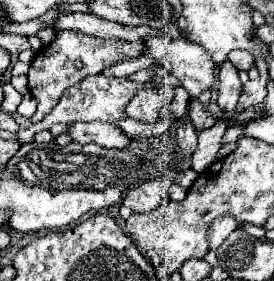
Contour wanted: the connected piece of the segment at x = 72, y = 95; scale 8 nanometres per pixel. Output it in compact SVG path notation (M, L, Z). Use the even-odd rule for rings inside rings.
M97 74L97 76L89 76L83 82L71 86L65 90L61 102L53 108L41 122L31 124L26 129L21 129L17 133L19 143L24 144L33 140L36 133L42 130L49 130L53 124L64 123L71 124L74 122L74 116L81 122L113 122L117 124L119 118L125 118L123 108L129 104L131 96L135 96L139 86L151 86L153 82L147 84L137 84L137 82L129 82L125 78L113 78L113 76L105 76L105 74Z

